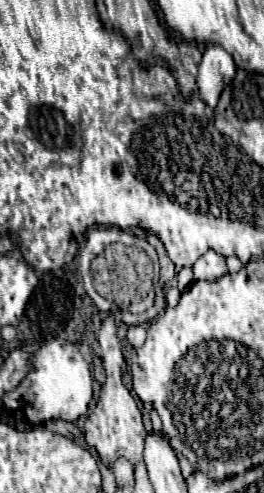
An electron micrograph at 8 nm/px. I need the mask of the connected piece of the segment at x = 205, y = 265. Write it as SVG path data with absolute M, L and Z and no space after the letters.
M210 249L194 263L192 271L194 271L194 279L200 281L200 279L218 279L228 273L228 267L226 267L224 257Z

